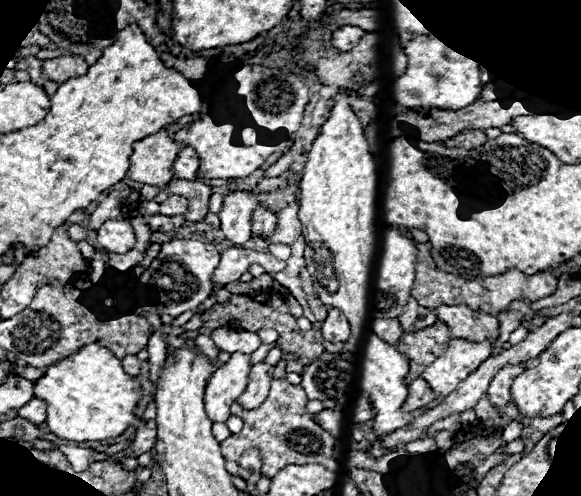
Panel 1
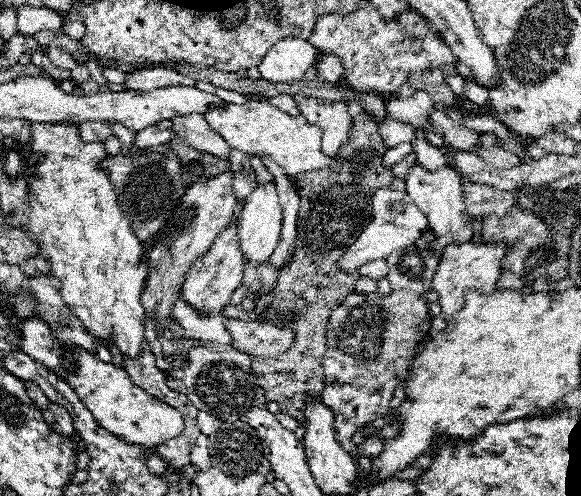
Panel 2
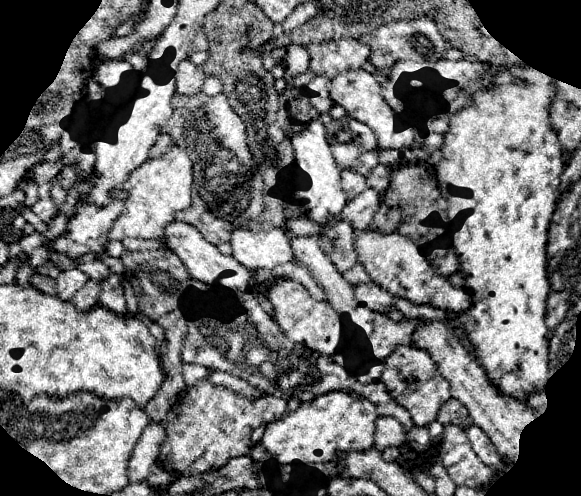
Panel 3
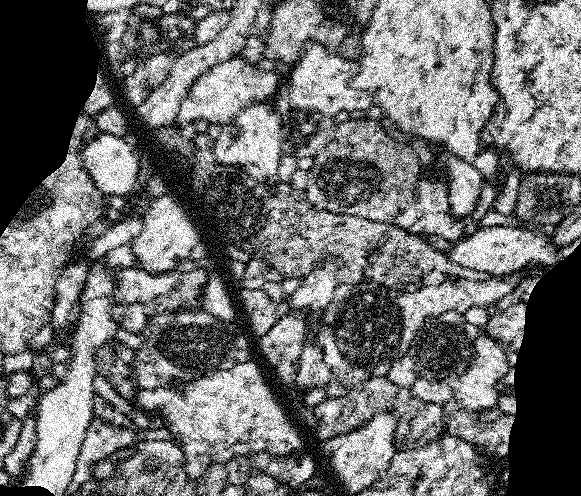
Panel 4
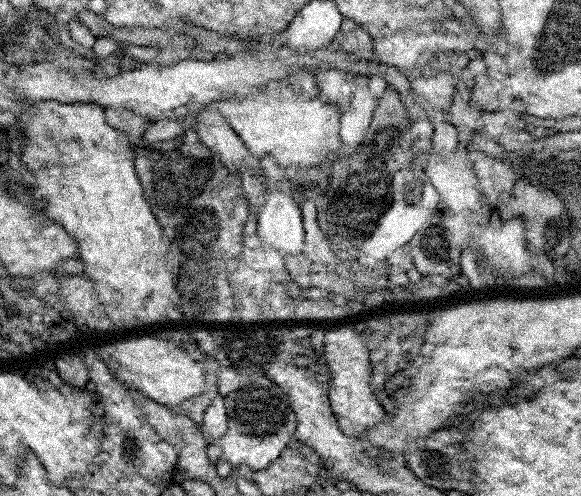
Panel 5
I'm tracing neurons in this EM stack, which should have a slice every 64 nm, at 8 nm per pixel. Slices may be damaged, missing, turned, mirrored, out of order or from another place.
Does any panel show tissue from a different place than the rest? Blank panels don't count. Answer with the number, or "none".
1

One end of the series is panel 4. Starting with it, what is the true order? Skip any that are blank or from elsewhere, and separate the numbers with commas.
4, 2, 5, 3

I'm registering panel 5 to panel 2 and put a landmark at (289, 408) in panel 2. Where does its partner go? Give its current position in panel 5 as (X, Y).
(317, 362)

